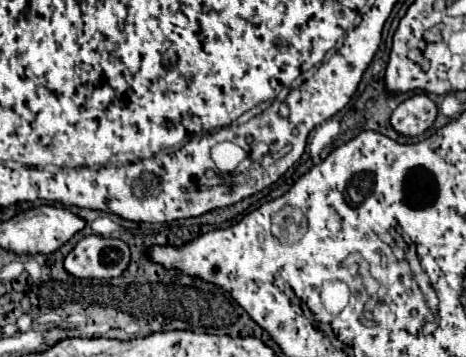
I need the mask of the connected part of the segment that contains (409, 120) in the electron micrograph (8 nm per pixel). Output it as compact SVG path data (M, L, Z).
M416 93L394 109L390 121L402 135L420 135L434 123L436 113L436 103L426 93Z

